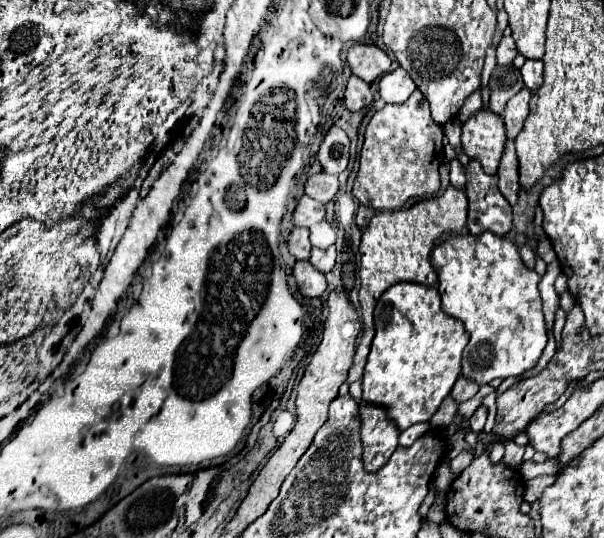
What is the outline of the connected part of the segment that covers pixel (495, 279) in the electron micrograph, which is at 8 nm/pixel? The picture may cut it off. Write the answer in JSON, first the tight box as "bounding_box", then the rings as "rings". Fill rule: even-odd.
{"bounding_box":[432,232,546,385],"rings":[[[482,232],[480,236],[450,236],[432,250],[432,266],[438,274],[442,312],[462,320],[470,336],[462,356],[462,378],[485,385],[497,378],[518,377],[537,364],[546,342],[542,298],[538,292],[540,276],[524,266],[518,248],[508,238],[496,236],[492,232]]]}

